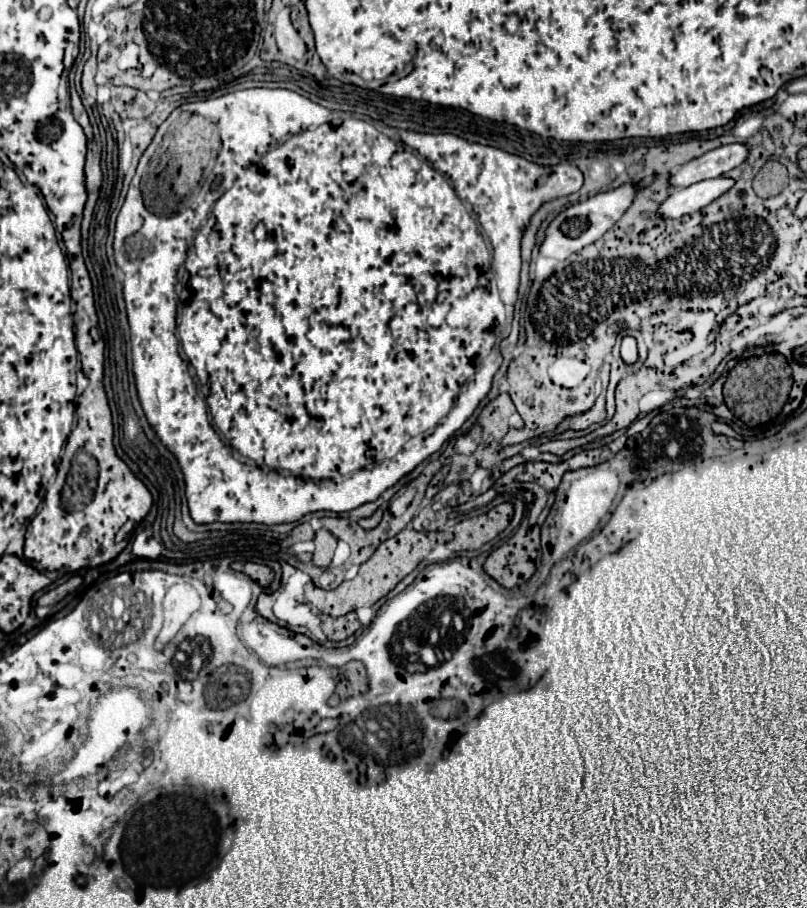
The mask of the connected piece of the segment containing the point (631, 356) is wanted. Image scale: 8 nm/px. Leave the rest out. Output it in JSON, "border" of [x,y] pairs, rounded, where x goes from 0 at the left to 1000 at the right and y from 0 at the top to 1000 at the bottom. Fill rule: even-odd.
{"border":[[[772,371],[772,376],[770,376],[770,395],[777,402],[784,402],[789,398],[789,380],[787,380],[784,371]]]}

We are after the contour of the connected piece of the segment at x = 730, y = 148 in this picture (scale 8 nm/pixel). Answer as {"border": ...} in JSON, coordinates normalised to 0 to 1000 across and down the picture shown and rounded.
{"border":[[[923,157],[893,160],[884,166],[876,166],[869,173],[859,175],[854,182],[841,186],[839,191],[834,191],[831,204],[834,206],[851,206],[851,204],[871,199],[871,197],[884,197],[884,195],[898,193],[901,188],[923,180],[926,171],[928,171],[928,162]]]}

